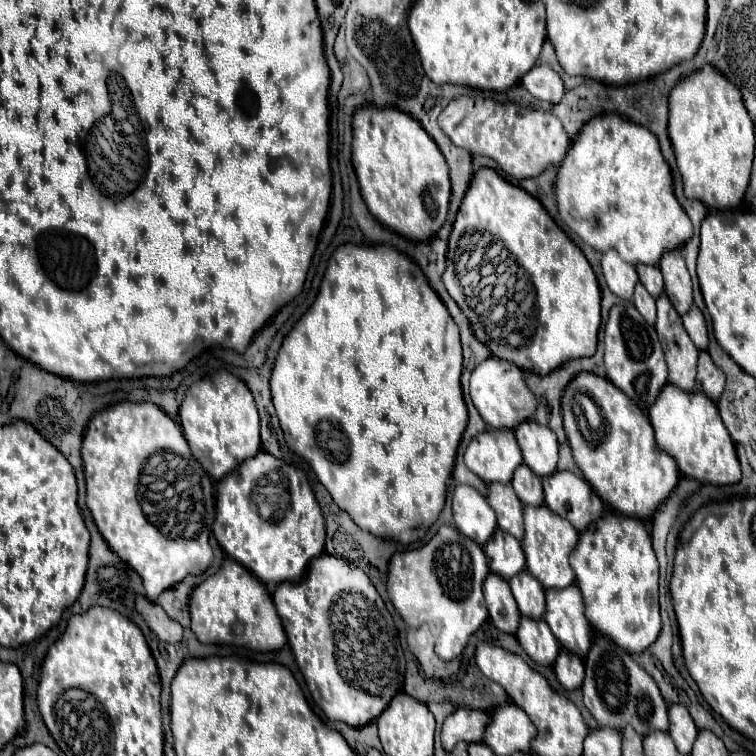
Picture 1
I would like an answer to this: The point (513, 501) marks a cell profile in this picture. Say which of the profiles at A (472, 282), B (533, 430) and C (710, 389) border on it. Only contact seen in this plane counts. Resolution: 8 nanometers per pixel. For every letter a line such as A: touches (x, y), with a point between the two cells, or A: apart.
A: apart
B: apart
C: apart

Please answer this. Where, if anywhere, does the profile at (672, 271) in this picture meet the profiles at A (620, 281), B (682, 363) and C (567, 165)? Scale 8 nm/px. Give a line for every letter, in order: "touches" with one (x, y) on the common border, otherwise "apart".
A: apart
B: touches (672, 303)
C: touches (666, 251)

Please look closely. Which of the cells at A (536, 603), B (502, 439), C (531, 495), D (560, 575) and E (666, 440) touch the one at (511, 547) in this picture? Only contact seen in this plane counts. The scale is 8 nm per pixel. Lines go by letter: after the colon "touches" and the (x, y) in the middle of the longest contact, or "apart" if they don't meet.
A: touches (516, 573)
B: apart
C: apart
D: touches (524, 554)
E: apart

